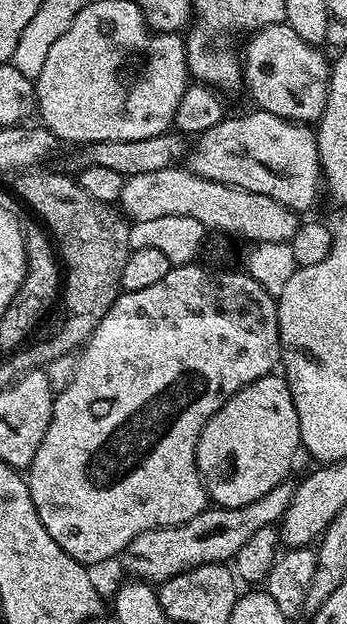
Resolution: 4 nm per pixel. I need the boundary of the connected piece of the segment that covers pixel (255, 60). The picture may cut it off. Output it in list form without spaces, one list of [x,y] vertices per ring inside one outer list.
[[[287,22],[267,25],[248,36],[243,47],[243,83],[256,106],[292,123],[313,125],[327,105],[330,60],[320,46],[303,41]]]

